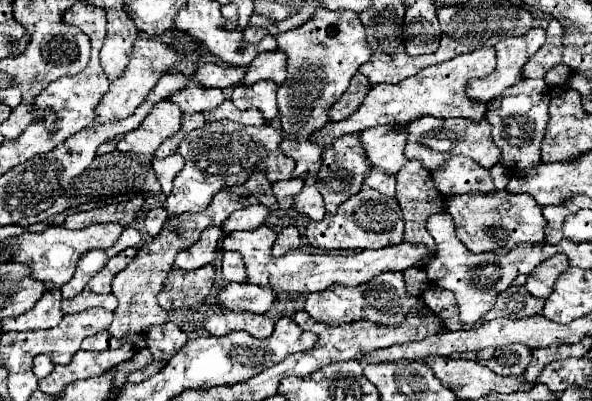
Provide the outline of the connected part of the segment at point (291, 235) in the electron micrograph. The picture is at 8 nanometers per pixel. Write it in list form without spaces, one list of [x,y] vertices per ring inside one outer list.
[[[287,226],[285,230],[281,230],[281,234],[277,234],[277,240],[273,244],[273,256],[283,256],[285,252],[299,248],[301,246],[301,238],[299,238],[299,230],[295,226]]]

